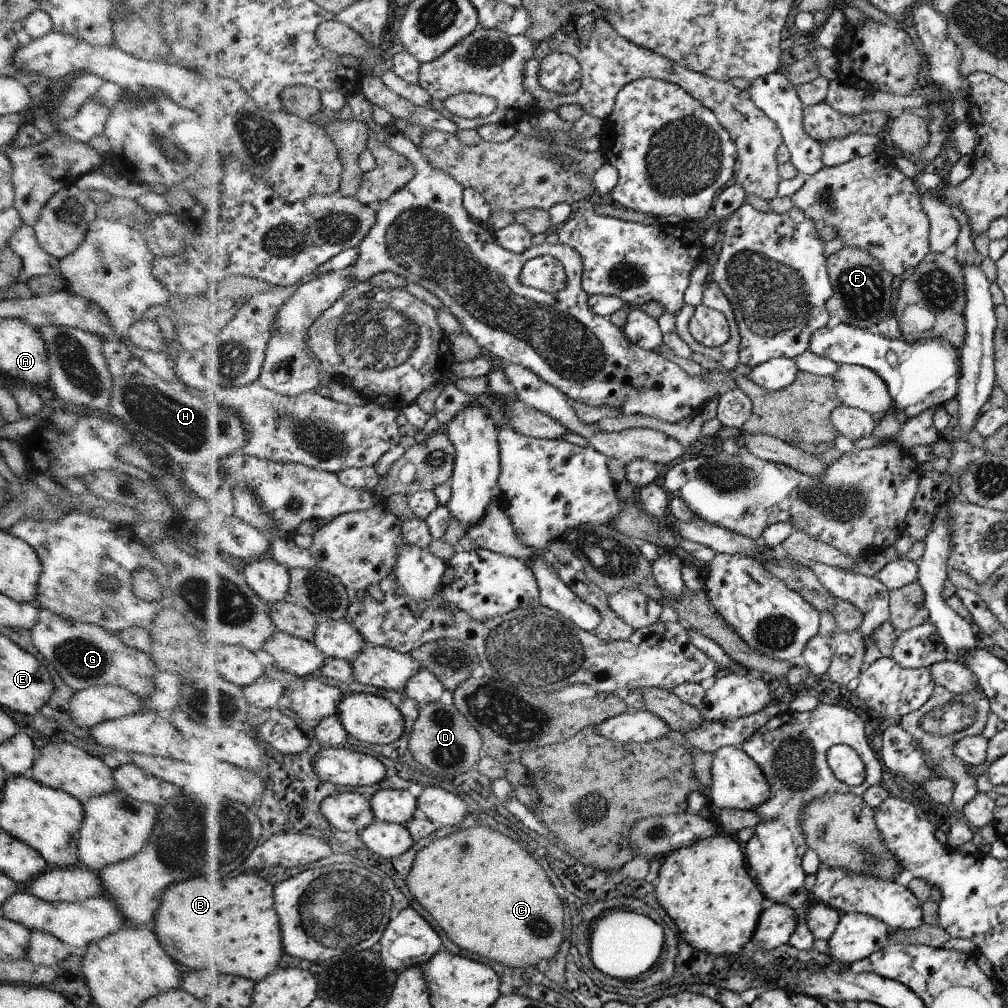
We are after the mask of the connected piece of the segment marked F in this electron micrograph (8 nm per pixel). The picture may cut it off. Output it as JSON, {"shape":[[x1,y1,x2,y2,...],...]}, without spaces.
{"shape":[[844,245,842,250,827,260,827,272,834,288,834,293,827,302,827,310,832,317,838,316,842,323,866,329,875,328,892,312,890,284,894,280,894,274,886,271,870,252]]}

